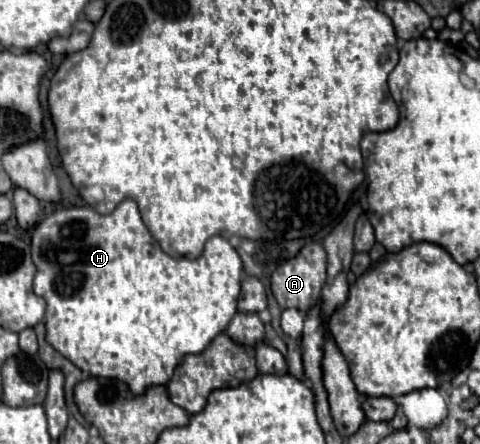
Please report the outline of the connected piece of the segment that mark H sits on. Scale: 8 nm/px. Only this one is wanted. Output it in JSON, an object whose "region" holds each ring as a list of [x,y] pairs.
{"region":[[[132,199],[122,201],[112,213],[100,215],[92,207],[68,207],[68,209],[56,209],[52,215],[48,215],[44,221],[40,221],[32,229],[32,261],[36,265],[36,277],[34,277],[34,293],[46,299],[46,339],[48,343],[60,351],[66,359],[70,359],[78,369],[90,373],[92,377],[108,377],[108,379],[120,379],[128,383],[130,391],[134,395],[142,395],[148,387],[154,385],[166,385],[172,379],[174,369],[182,363],[182,359],[190,353],[204,351],[210,341],[224,333],[230,319],[236,313],[236,303],[240,297],[240,283],[242,283],[242,261],[236,249],[220,235],[214,235],[206,241],[204,253],[198,259],[174,259],[166,255],[160,245],[152,239],[150,231],[146,229],[138,205]]]}

